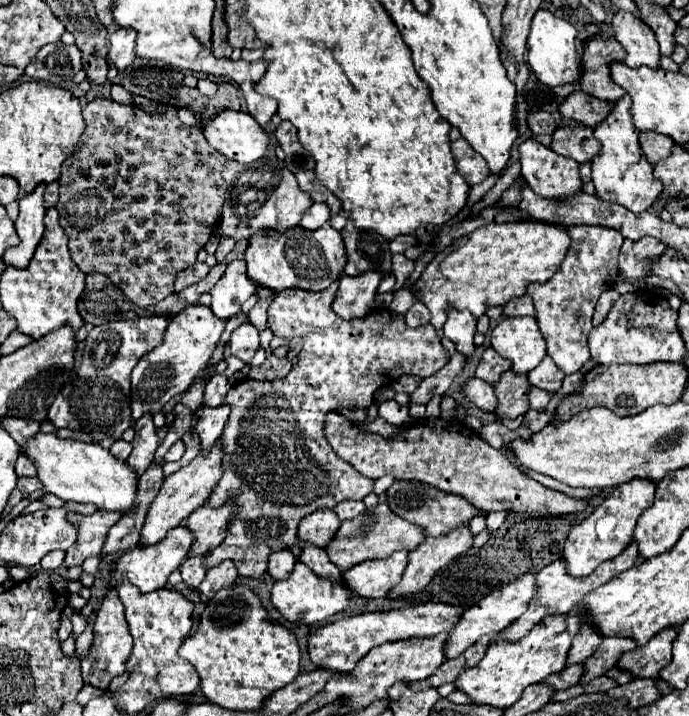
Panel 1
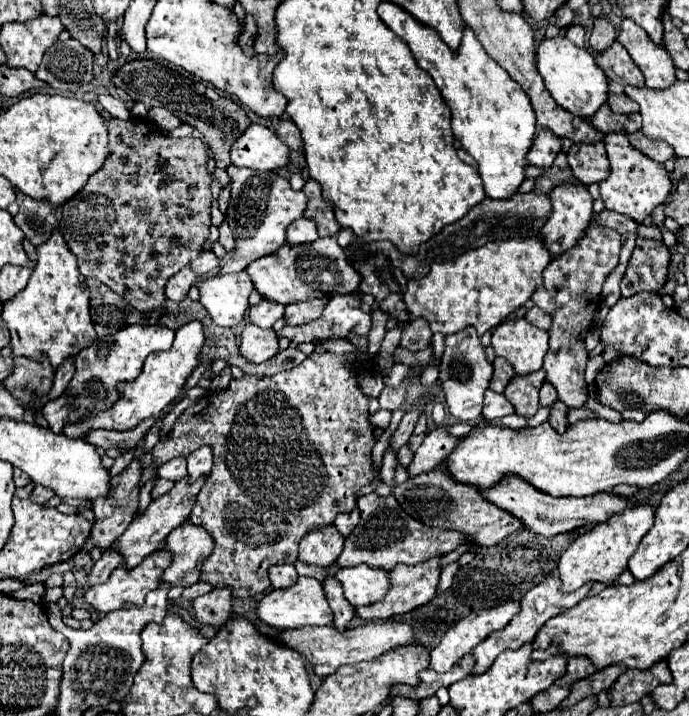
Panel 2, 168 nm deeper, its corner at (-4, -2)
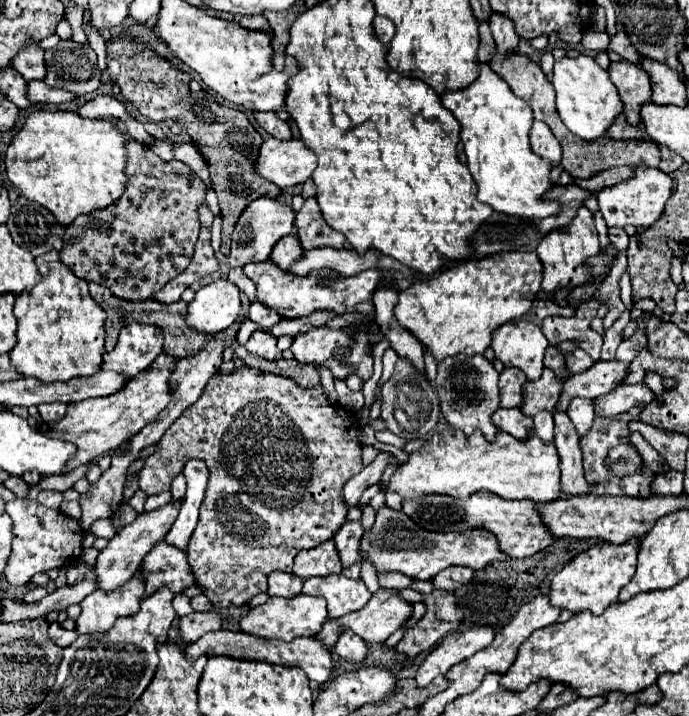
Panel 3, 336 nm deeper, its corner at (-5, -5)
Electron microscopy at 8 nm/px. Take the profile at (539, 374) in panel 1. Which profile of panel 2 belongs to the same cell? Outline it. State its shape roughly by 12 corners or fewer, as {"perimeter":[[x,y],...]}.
{"perimeter":[[543,384],[539,406],[551,406],[557,392],[551,384]]}

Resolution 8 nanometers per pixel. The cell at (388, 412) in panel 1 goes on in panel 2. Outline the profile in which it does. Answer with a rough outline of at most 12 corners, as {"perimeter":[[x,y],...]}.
{"perimeter":[[377,410],[369,416],[375,428],[387,430],[391,412]]}

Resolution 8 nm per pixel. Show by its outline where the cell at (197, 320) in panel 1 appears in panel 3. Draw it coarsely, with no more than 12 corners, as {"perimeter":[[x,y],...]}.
{"perimeter":[[160,353],[120,391],[42,423],[76,443],[68,471],[120,447],[170,403],[178,359]]}

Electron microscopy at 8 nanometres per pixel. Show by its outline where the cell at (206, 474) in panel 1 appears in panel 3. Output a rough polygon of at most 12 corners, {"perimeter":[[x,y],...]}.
{"perimeter":[[170,501],[120,527],[98,555],[104,591],[130,581],[180,511]]}

